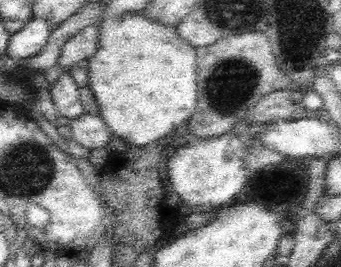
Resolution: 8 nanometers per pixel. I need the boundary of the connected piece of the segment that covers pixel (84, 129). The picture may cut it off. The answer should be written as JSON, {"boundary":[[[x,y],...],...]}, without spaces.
{"boundary":[[[83,114],[70,123],[73,140],[85,148],[101,148],[111,140],[111,129],[100,116]]]}

